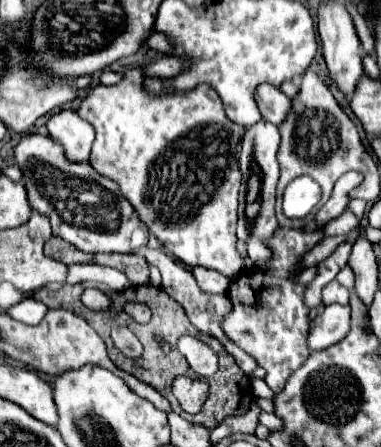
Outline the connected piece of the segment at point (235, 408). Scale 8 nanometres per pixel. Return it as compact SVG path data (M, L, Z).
M202 336L202 340L218 354L220 360L220 376L210 376L210 378L202 378L210 384L210 396L204 402L202 410L198 414L190 414L190 420L208 428L214 428L216 424L220 424L226 416L242 416L248 412L250 402L252 402L252 390L250 390L250 378L234 364L234 360L230 360L230 356L226 356L226 350L222 348L222 344L218 344L218 340L214 340L212 336Z

